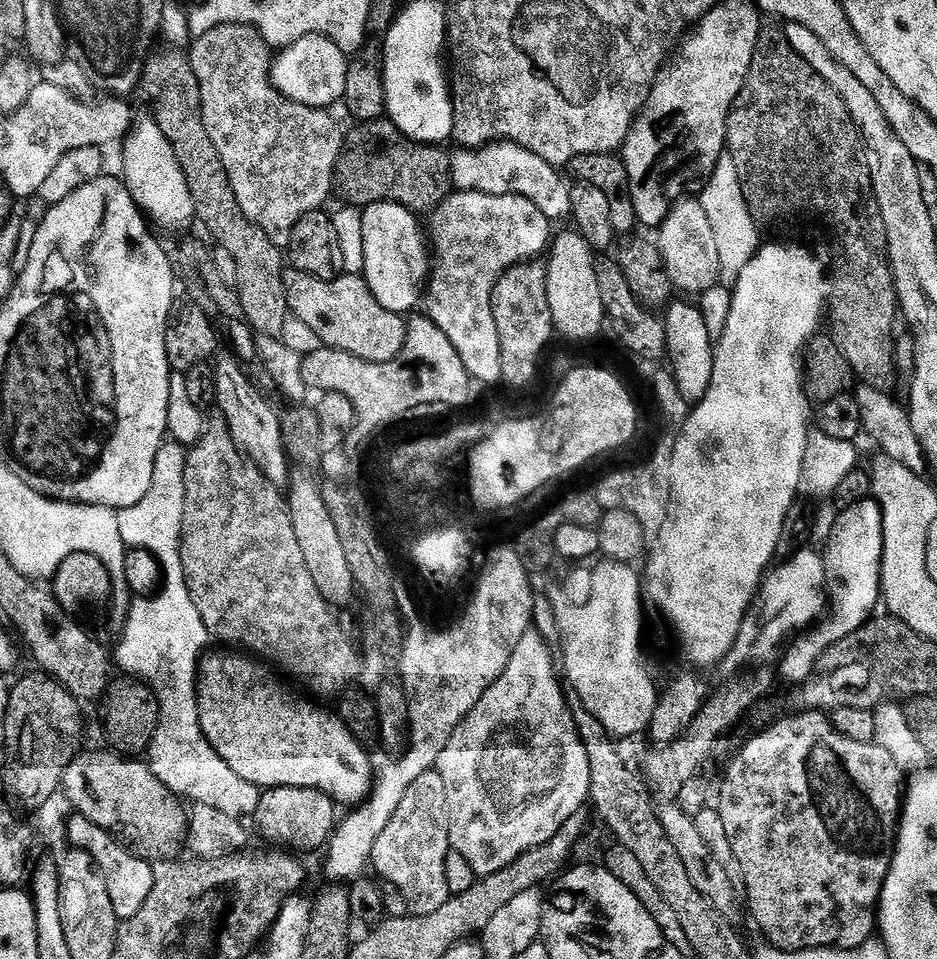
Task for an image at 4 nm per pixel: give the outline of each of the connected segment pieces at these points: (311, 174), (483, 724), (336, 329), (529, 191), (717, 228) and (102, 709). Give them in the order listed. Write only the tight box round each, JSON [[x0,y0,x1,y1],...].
[[190,24,346,246],[435,630,590,877],[284,270,408,360],[451,142,572,222],[698,156,761,282],[86,681,158,756]]

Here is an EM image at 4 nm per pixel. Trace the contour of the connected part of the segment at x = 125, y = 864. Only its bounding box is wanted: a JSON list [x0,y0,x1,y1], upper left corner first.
[68,814,156,922]

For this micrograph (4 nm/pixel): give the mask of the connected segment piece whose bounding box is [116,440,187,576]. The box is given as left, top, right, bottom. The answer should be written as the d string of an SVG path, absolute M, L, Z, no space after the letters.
M173 440L161 443L155 456L150 490L134 506L117 511L118 530L125 547L144 551L156 557L162 576L180 576L176 564L176 535L181 512L181 481L185 470L187 449Z

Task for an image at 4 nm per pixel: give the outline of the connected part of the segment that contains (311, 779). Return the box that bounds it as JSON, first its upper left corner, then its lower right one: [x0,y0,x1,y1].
[196,655,374,806]

